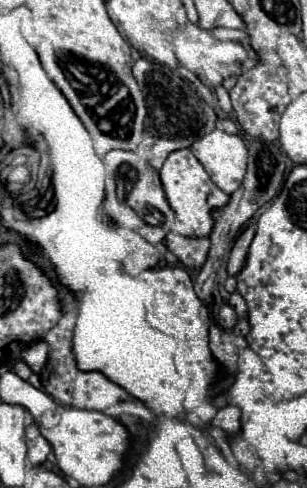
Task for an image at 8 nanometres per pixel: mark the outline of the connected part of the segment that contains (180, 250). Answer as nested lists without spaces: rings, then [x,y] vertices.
[[[169,232],[167,238],[167,248],[177,254],[181,258],[181,262],[185,266],[203,266],[211,248],[211,240],[207,236],[197,236],[197,238],[189,238],[189,236],[181,236],[175,232]]]

